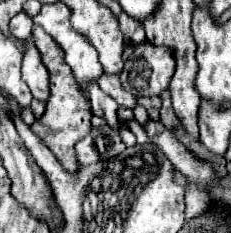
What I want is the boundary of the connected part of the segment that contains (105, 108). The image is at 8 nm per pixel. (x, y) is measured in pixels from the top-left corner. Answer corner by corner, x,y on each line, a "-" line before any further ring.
90,84
88,86
88,92
90,92
90,102
92,102
92,114
94,116
100,116
106,120
106,124
120,132
120,122
118,122
118,104
114,104
114,100
110,96
106,96
98,84

